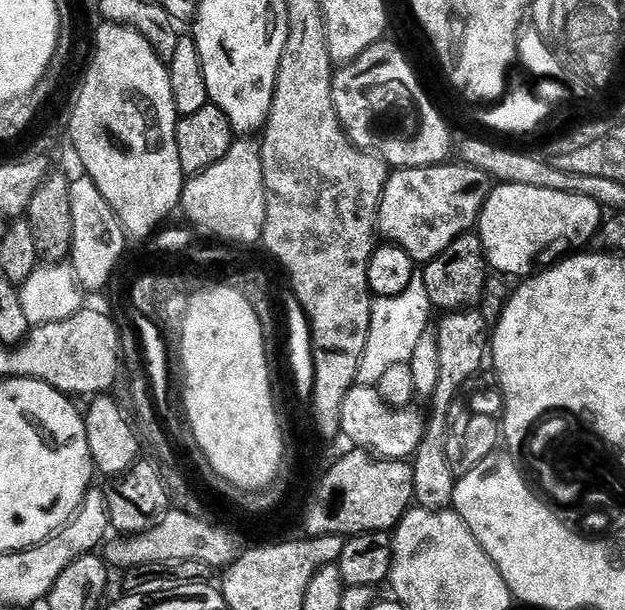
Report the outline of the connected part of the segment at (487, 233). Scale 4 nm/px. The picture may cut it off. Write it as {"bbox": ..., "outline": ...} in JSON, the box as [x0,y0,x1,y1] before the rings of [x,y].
{"bbox":[478,184,602,278],"outline":[[[500,184],[489,191],[488,201],[480,212],[478,235],[484,247],[484,258],[493,273],[531,278],[569,254],[583,249],[580,248],[583,244],[591,245],[601,223],[602,209],[598,202],[594,202],[594,198],[582,198],[582,194],[570,194],[562,190],[538,190],[538,186]]]}

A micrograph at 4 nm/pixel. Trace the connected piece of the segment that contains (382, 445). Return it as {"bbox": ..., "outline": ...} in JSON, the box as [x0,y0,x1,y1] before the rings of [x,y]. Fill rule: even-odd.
{"bbox":[340,386,425,460],"outline":[[[354,386],[346,394],[342,402],[342,418],[340,419],[340,431],[343,439],[348,439],[349,445],[360,450],[367,450],[385,460],[408,460],[418,450],[418,442],[422,442],[425,413],[415,412],[415,407],[392,408],[376,393],[372,386]]]}

